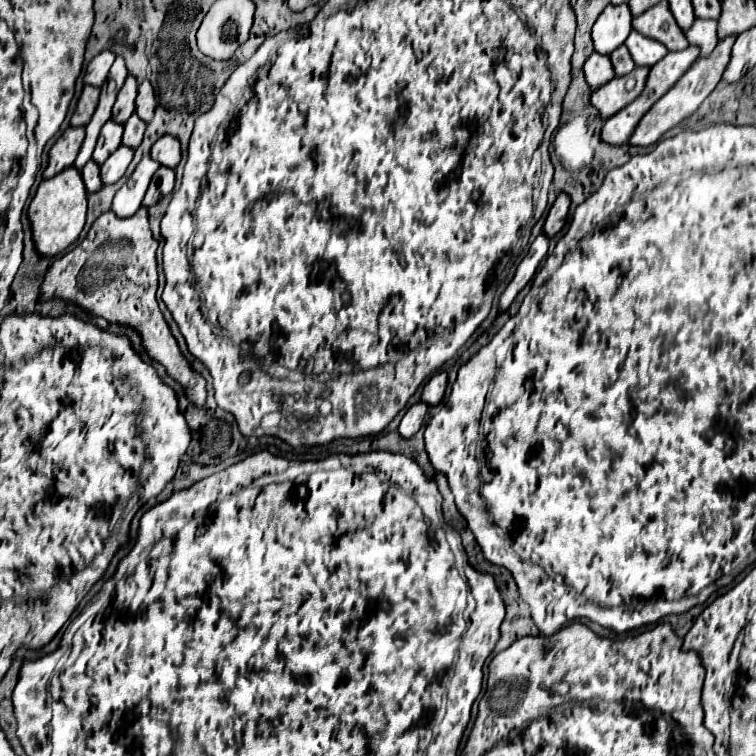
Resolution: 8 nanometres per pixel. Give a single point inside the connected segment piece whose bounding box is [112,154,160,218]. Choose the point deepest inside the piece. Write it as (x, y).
(128, 199)

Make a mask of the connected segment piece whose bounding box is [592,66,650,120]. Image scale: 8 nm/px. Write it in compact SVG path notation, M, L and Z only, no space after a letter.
M648 66L634 68L634 72L620 78L612 78L608 84L592 92L592 106L598 108L602 120L608 120L610 116L614 116L640 96L648 70L650 70Z

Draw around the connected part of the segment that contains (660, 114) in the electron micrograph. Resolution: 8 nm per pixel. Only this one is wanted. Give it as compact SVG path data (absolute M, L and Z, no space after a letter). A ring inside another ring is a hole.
M726 36L724 40L718 42L718 46L714 48L714 52L706 58L700 56L700 60L696 60L696 64L692 64L692 68L646 112L646 116L638 122L636 132L630 138L630 144L638 144L638 146L650 146L656 140L662 138L664 132L668 132L670 128L674 128L680 120L688 118L702 102L704 98L716 88L716 84L722 80L722 74L726 70L726 64L730 60L730 50L734 44L736 36Z

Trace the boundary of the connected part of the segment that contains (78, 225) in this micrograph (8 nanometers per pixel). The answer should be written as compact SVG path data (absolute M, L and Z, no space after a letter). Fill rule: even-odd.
M76 166L66 168L64 172L56 174L50 180L42 180L28 208L34 244L42 256L56 256L64 252L64 248L68 248L80 236L86 222L86 196L88 192L84 188L84 180Z

